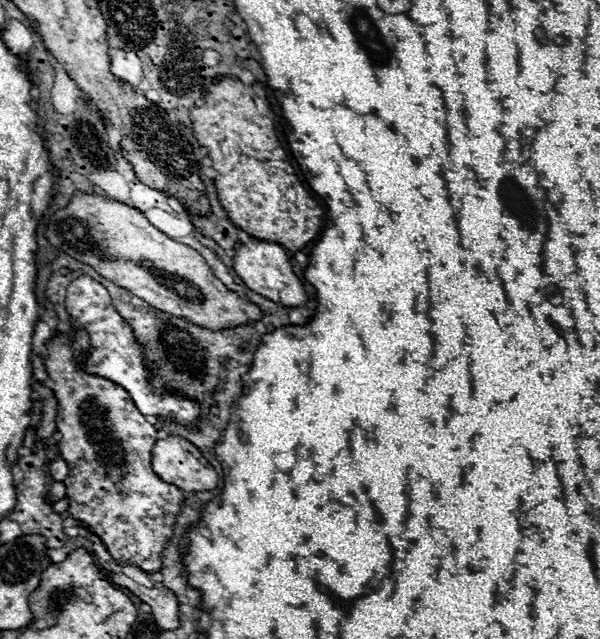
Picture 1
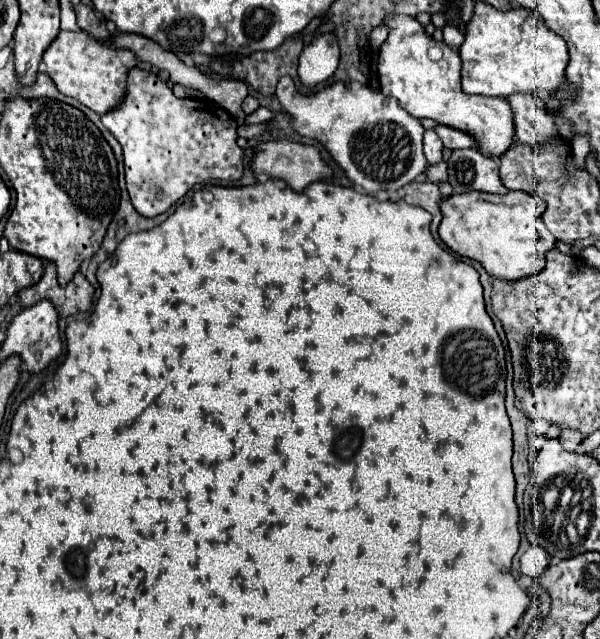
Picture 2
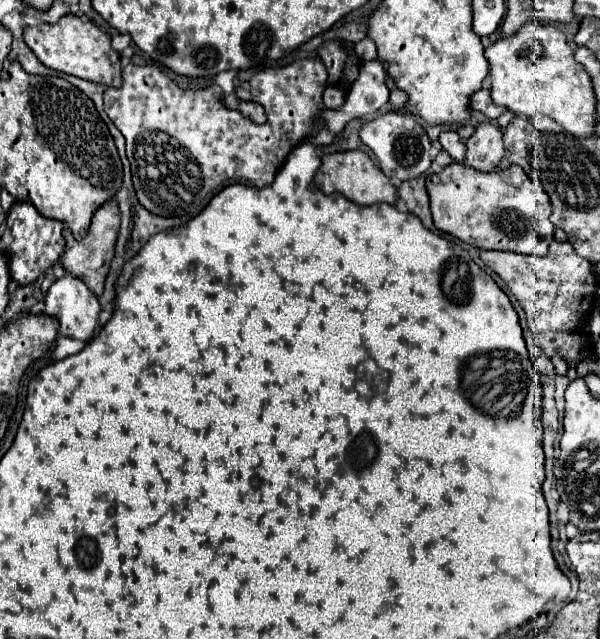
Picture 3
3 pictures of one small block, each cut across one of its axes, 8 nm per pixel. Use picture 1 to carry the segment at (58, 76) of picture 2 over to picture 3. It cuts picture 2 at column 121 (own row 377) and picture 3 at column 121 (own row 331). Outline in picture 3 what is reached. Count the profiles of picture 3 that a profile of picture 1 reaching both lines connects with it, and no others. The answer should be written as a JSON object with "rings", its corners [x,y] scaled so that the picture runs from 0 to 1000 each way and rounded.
{"rings":[[[107,22],[93,38],[63,38],[40,44],[40,63],[53,75],[73,103],[110,113],[150,128],[200,135],[200,85],[183,72],[183,56],[170,50],[157,34],[127,22]]]}

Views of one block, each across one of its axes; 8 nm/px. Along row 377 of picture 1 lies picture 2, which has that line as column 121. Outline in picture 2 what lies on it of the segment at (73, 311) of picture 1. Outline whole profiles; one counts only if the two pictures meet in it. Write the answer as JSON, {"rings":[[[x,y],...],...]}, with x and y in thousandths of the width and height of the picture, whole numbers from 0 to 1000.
{"rings":[[[220,106],[213,113],[207,156],[200,160],[200,166],[170,182],[170,194],[193,213],[203,228],[217,313],[227,332],[243,341],[257,341],[287,326],[327,288],[337,288],[343,282],[390,285],[407,272],[407,235],[393,225],[393,188],[353,156],[290,150],[290,144],[263,119],[250,119],[250,113],[243,110]]]}

